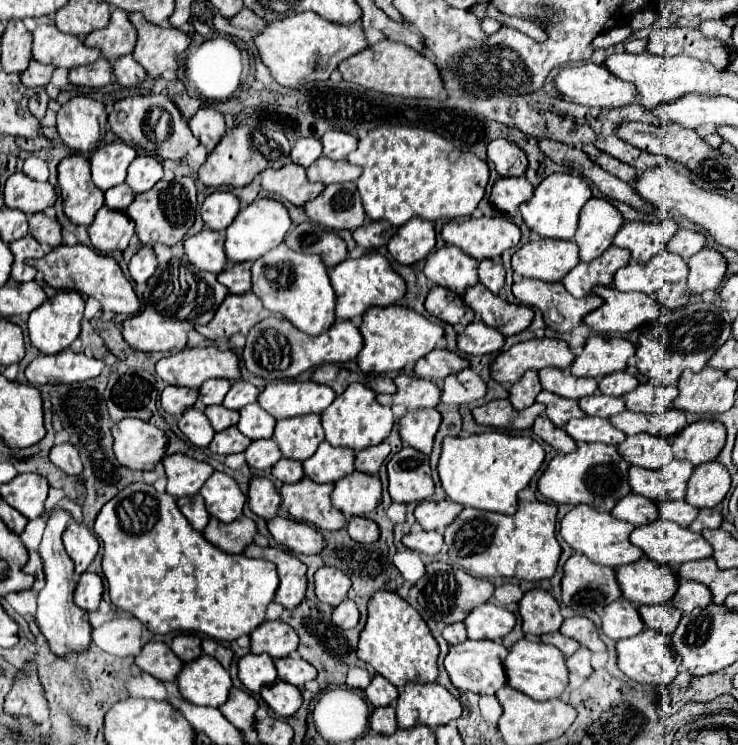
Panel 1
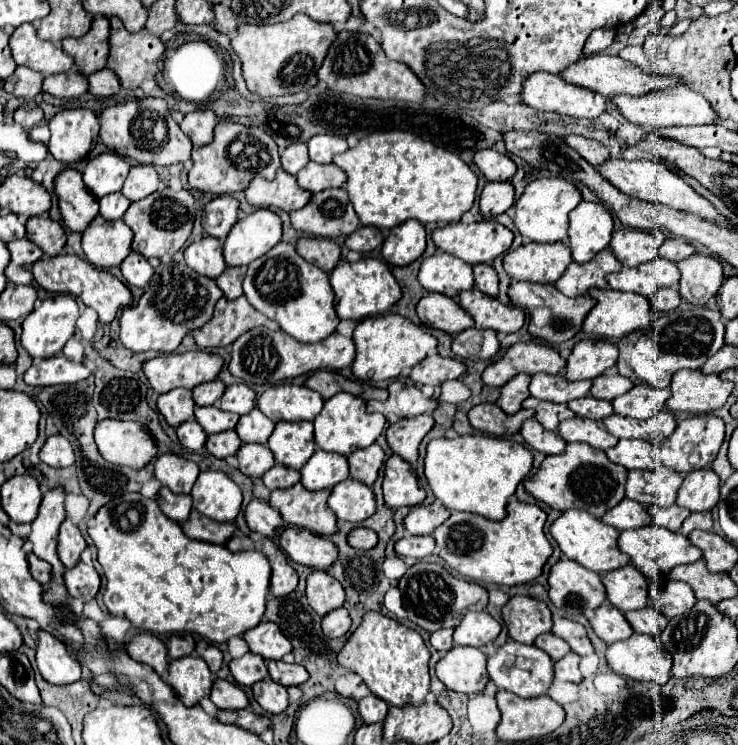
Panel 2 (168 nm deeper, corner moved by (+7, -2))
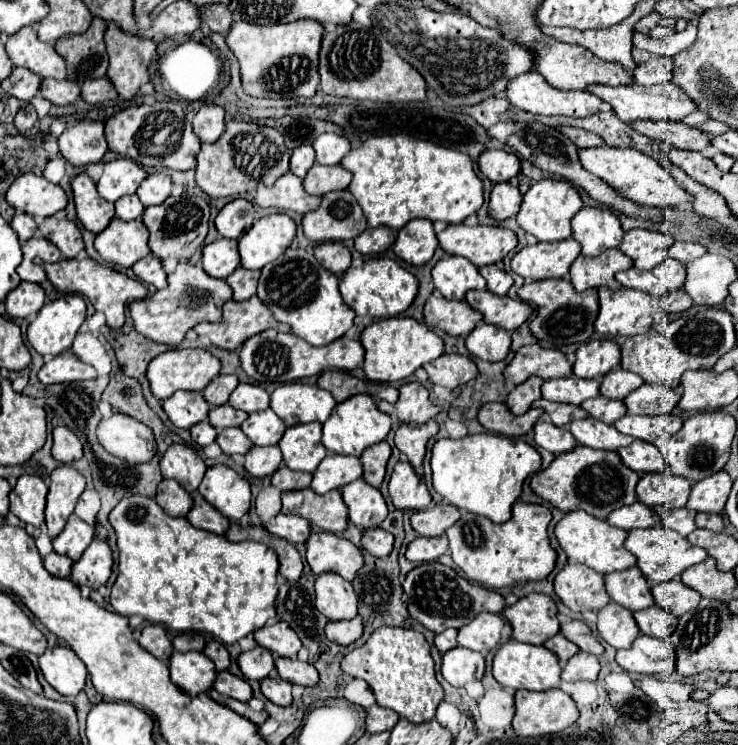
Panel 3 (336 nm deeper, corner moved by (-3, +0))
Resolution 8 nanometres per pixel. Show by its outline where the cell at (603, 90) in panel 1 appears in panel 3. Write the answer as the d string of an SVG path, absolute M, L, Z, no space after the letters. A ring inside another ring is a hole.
M536 70L526 72L518 78L514 78L512 82L508 82L508 100L526 112L532 114L544 114L544 116L574 116L574 118L586 118L592 114L598 114L600 106L604 104L598 96L590 94L590 92L568 92L568 90L556 90L552 84L544 82L544 76L540 76Z

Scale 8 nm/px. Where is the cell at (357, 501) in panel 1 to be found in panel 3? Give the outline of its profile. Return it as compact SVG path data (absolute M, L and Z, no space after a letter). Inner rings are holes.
M364 478L342 486L342 500L350 510L350 520L364 528L376 528L388 514L386 502L378 488L364 482Z

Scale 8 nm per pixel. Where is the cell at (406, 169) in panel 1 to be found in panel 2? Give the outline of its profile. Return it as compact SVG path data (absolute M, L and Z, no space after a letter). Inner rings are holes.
M406 130L372 132L364 136L354 148L334 156L334 164L338 164L348 174L346 192L364 226L394 228L410 218L416 218L422 224L458 222L460 216L472 208L476 198L476 174L460 156L444 148L438 148L432 142L422 140L420 136L414 136Z

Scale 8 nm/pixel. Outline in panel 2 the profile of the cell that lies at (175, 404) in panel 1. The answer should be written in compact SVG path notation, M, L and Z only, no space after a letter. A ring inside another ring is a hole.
M176 388L166 394L160 394L156 406L158 406L158 412L172 428L178 428L182 422L188 422L194 418L192 392L186 388Z

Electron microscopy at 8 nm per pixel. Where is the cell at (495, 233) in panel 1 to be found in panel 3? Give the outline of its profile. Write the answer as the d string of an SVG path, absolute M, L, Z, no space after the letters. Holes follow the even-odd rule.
M450 224L438 234L440 246L456 256L466 256L476 266L496 264L516 248L516 232L504 226Z

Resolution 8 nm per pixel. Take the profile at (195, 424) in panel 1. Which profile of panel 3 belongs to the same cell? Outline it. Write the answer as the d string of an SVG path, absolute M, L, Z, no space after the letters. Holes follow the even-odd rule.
M202 420L202 422L194 424L194 426L190 428L190 434L192 434L192 440L194 440L196 444L200 444L200 446L212 444L212 442L216 440L216 436L218 436L216 428L214 428L208 420Z

